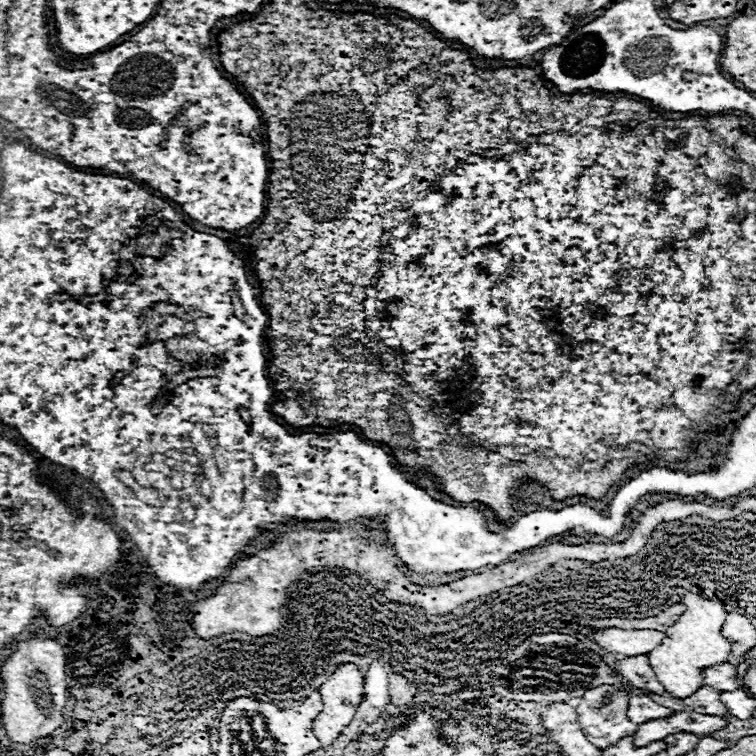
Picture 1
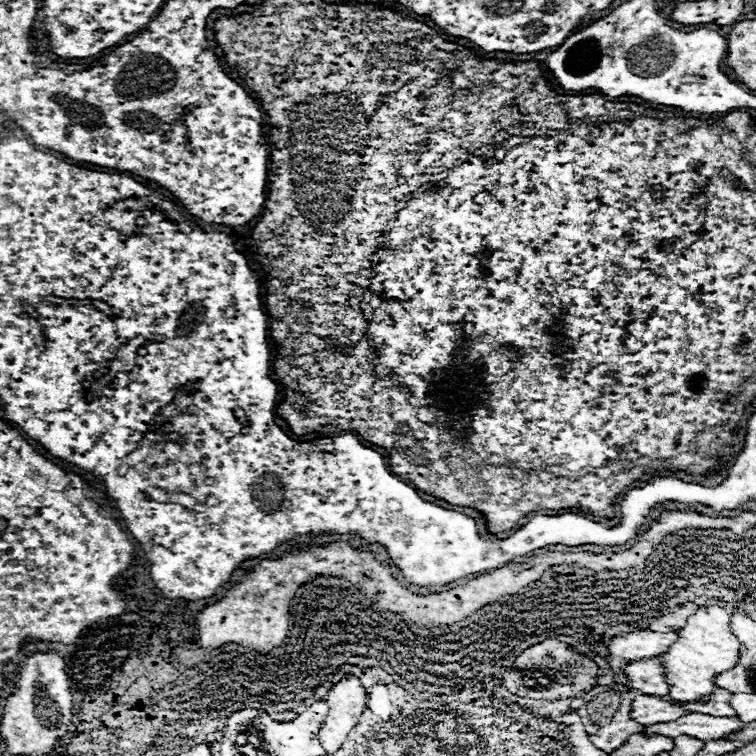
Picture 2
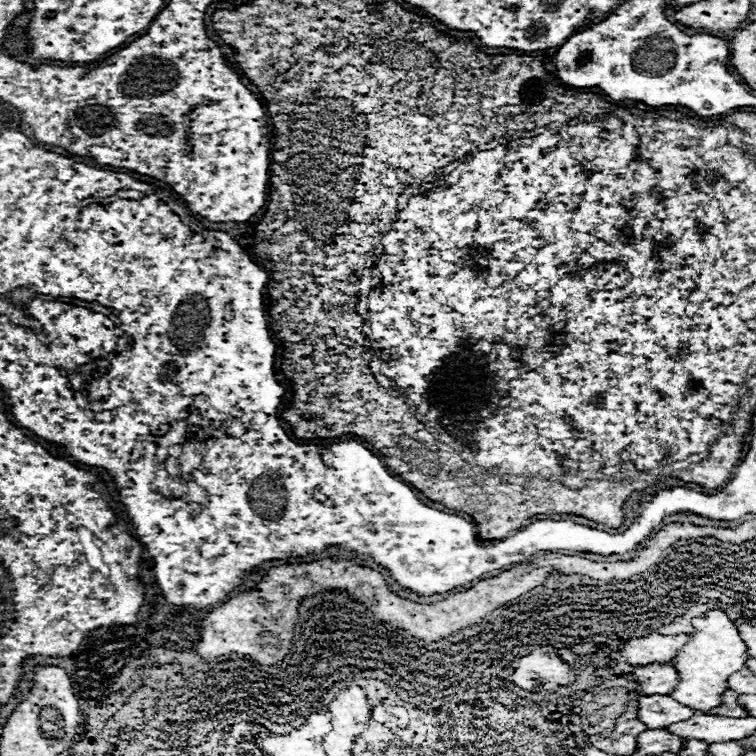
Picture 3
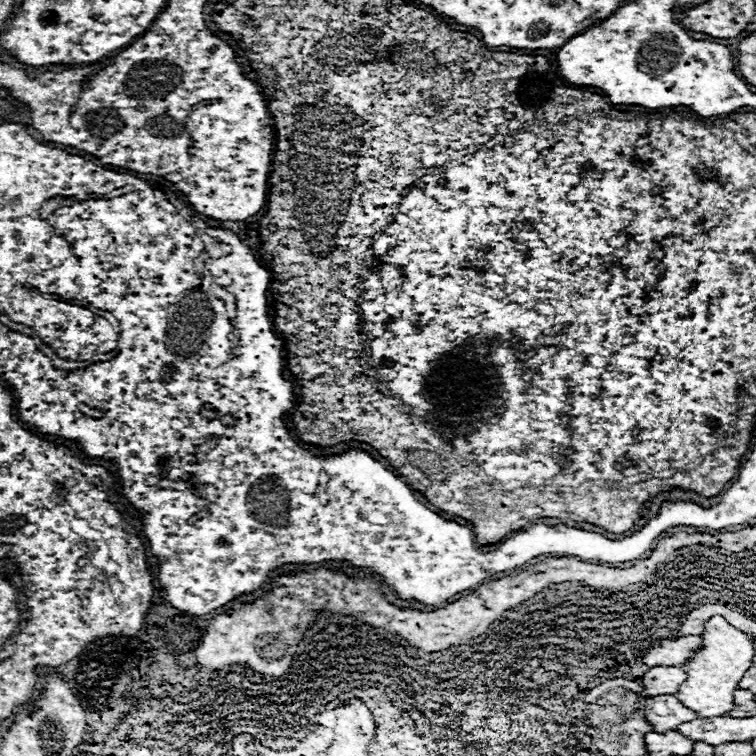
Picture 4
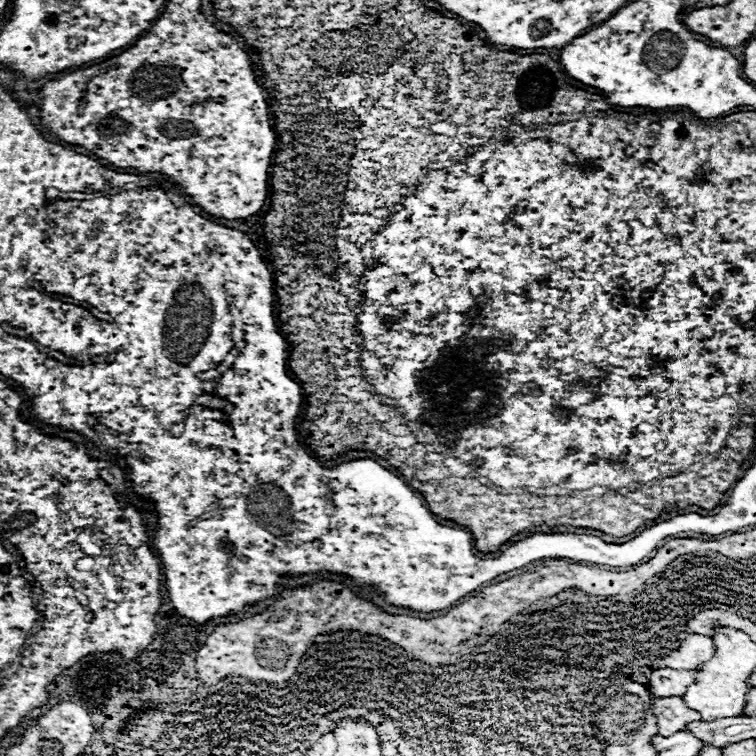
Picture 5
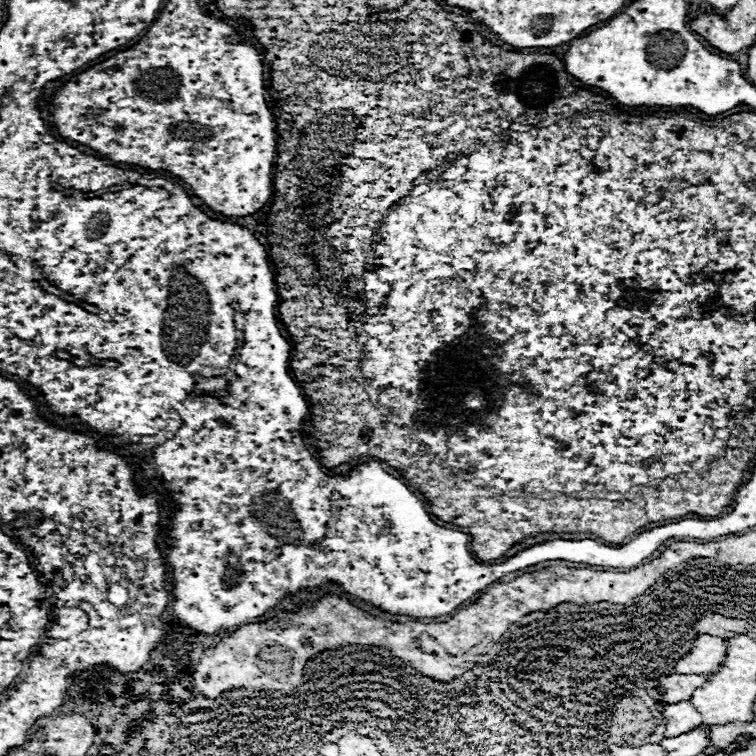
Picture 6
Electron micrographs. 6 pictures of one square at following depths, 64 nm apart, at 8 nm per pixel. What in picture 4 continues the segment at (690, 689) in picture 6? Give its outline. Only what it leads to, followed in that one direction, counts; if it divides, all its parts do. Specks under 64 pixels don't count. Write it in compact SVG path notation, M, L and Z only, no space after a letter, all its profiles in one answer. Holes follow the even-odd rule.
M662 666L662 668L650 668L644 678L644 690L648 696L656 696L656 694L666 694L672 692L676 694L680 690L680 684L684 682L686 672L682 668L670 668L670 666Z

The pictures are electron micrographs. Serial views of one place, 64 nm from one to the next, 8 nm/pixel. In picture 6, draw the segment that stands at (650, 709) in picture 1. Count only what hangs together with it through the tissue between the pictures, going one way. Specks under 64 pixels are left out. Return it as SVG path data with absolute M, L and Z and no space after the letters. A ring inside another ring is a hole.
M678 702L678 704L664 704L662 708L664 718L668 720L666 736L680 736L684 732L690 732L698 726L702 726L702 716L694 708L692 702Z

